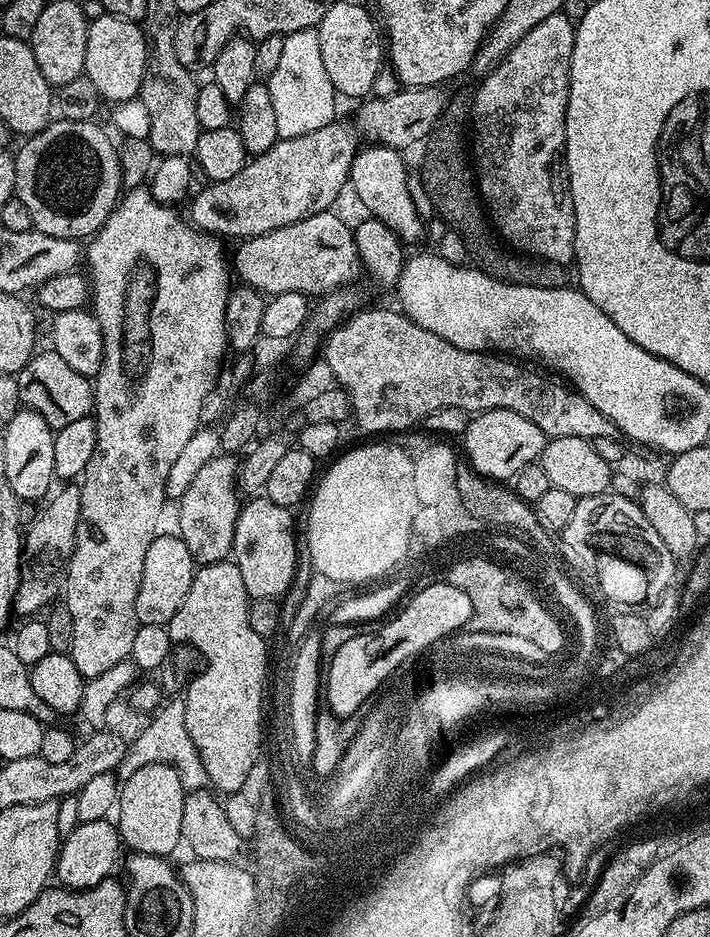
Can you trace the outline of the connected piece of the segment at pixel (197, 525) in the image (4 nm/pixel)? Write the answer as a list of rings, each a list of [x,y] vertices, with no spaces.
[[[235,455],[215,456],[199,474],[194,474],[194,482],[186,489],[178,501],[180,507],[180,528],[178,535],[186,542],[197,565],[213,564],[231,557],[234,542],[234,526],[242,507],[241,497],[236,491],[238,460]]]

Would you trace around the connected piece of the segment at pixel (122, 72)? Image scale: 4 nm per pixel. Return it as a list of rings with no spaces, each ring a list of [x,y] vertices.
[[[104,15],[102,18],[91,21],[88,25],[86,38],[86,62],[84,75],[94,82],[98,89],[101,101],[120,104],[123,100],[134,100],[139,97],[140,87],[144,81],[144,74],[148,71],[148,37],[141,25],[135,20]]]

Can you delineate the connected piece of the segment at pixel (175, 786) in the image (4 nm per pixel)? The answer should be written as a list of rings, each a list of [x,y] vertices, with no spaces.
[[[154,764],[138,769],[130,778],[123,781],[122,787],[119,789],[118,813],[120,812],[120,820],[118,819],[118,831],[125,849],[131,850],[133,853],[141,852],[147,856],[163,856],[171,857],[171,852],[176,847],[181,847],[182,837],[182,806],[186,791],[175,769],[166,764]]]

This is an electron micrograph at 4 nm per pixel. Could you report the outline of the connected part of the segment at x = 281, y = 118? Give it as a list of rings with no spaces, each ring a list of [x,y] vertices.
[[[316,28],[298,30],[285,35],[279,42],[280,53],[272,68],[272,77],[266,80],[270,98],[274,102],[274,119],[278,122],[280,139],[298,138],[310,134],[310,130],[322,130],[322,126],[333,123],[336,116],[336,87],[326,75],[322,62],[322,46],[318,46]]]

